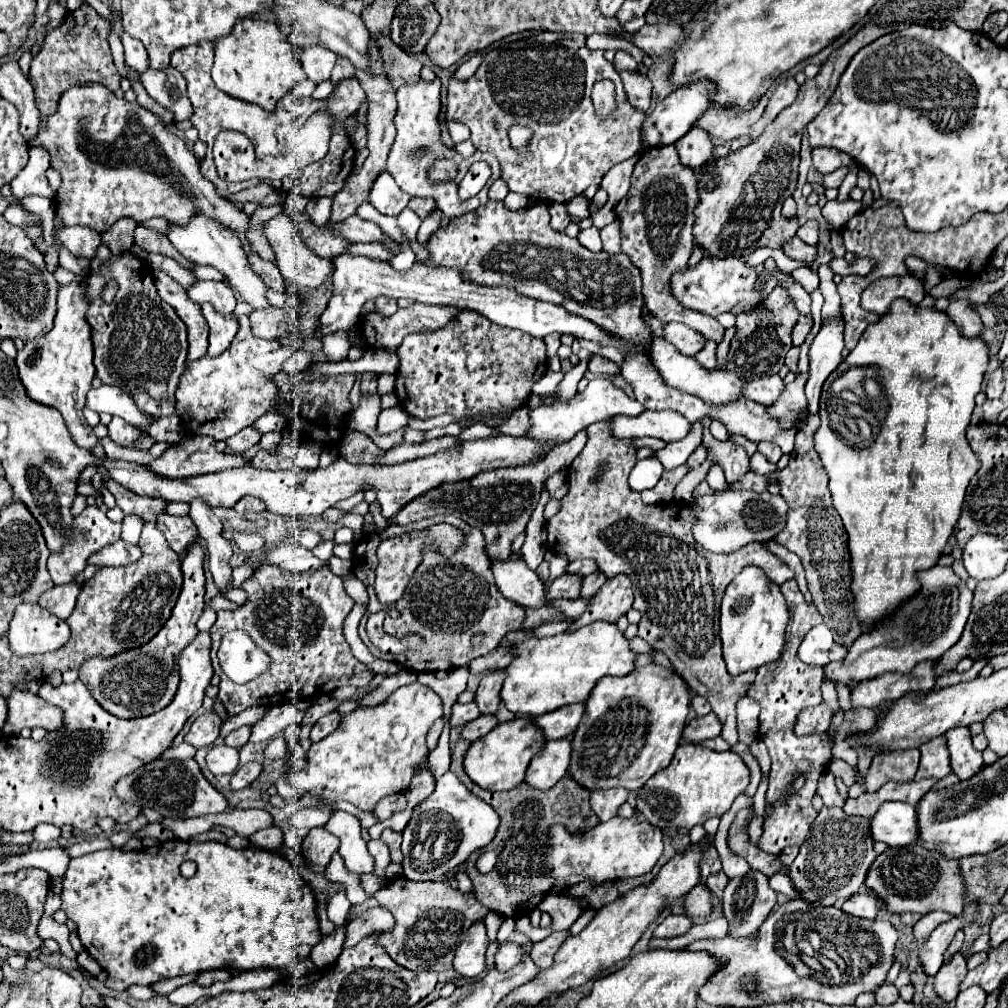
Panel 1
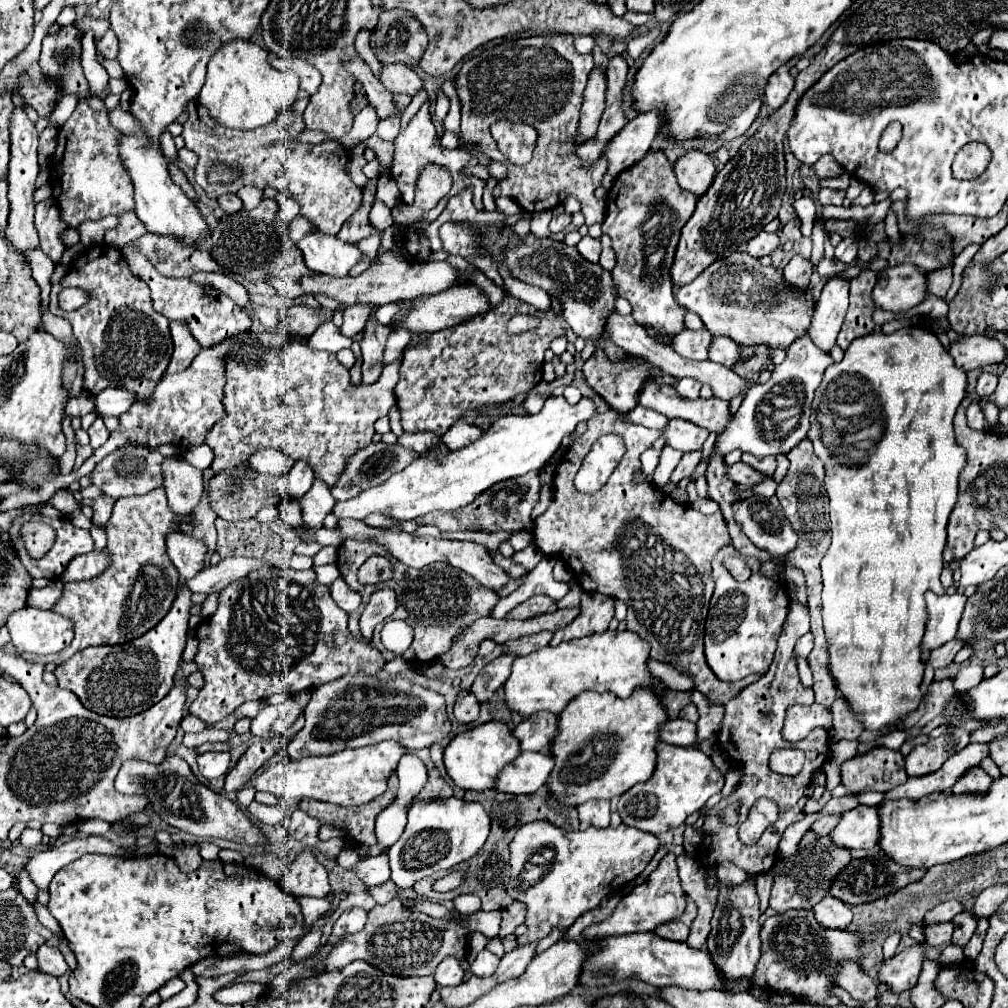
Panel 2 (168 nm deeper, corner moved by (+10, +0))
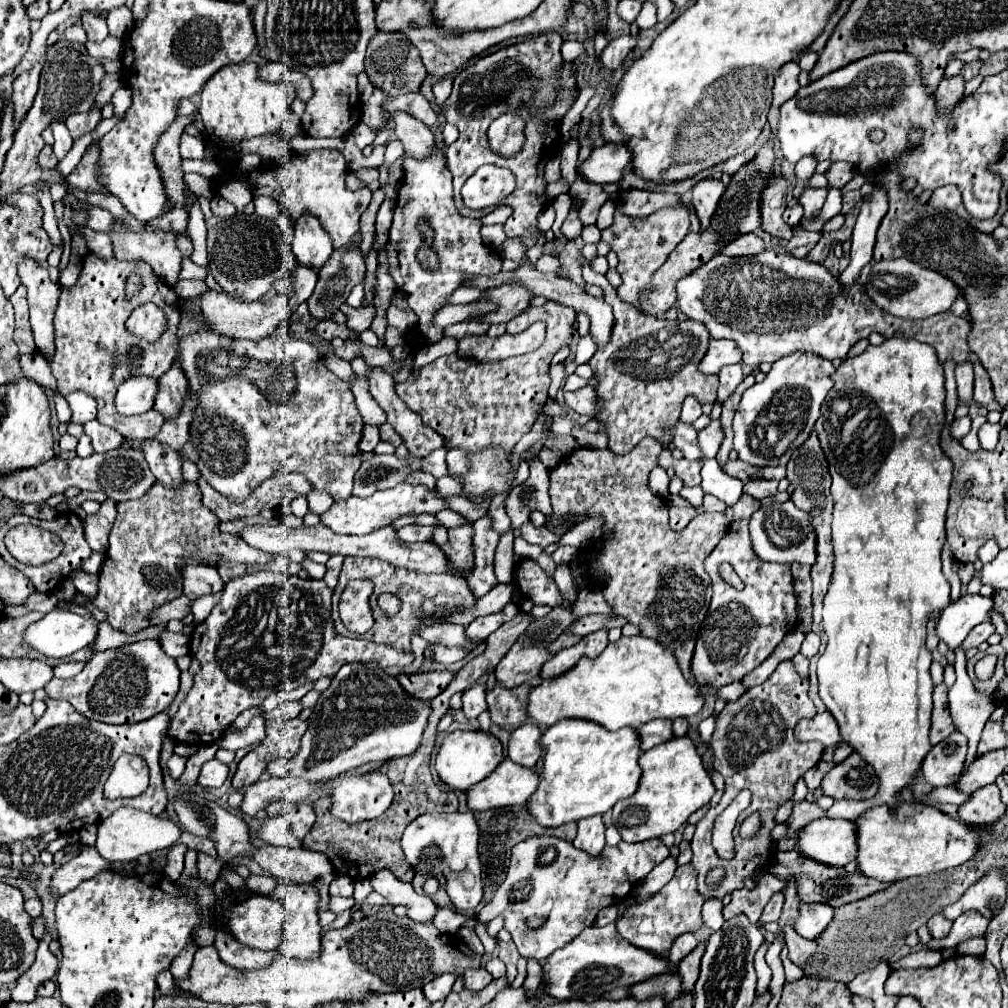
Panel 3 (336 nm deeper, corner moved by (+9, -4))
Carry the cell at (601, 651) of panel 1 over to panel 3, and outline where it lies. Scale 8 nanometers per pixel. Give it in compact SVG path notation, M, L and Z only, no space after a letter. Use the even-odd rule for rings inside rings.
M636 635L636 637L620 637L616 643L608 643L606 649L596 659L580 659L576 667L570 671L556 675L552 679L542 679L536 687L530 687L528 691L528 717L542 725L554 725L556 721L564 717L578 717L578 719L590 719L600 723L602 727L616 731L620 727L634 727L652 721L652 719L676 719L676 717L692 717L702 709L702 697L698 691L698 685L692 681L686 681L674 655L660 647L656 641Z

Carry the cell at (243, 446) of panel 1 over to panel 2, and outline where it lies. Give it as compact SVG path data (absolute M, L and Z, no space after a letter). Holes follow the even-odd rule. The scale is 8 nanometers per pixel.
M295 337L287 339L281 349L267 349L259 343L235 343L225 357L225 417L205 435L205 443L215 455L211 469L239 479L235 469L247 469L253 453L273 447L293 461L305 461L315 477L333 489L349 457L371 443L375 435L373 423L395 405L393 389L399 381L399 367L401 355L383 367L377 383L353 385L349 371L333 353L307 349L301 357L299 339Z

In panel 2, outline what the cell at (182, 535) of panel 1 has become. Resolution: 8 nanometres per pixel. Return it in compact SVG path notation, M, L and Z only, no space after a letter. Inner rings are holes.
M171 533L167 537L167 553L185 581L205 569L207 545L187 533Z

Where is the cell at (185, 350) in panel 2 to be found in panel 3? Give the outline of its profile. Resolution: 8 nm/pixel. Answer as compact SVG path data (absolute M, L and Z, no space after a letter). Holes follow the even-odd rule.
M176 359L170 371L166 371L160 377L160 391L156 395L154 409L162 413L164 417L174 417L180 407L180 399L184 397L184 391L188 387L188 379L184 375L184 369L180 367L180 361Z

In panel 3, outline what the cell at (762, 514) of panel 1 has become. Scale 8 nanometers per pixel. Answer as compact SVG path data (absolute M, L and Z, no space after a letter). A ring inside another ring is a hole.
M792 501L760 507L750 519L752 549L762 561L774 563L806 563L816 561L816 533L812 529L812 515L794 507Z

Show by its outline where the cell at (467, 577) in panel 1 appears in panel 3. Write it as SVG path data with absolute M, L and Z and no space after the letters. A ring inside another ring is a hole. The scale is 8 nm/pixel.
M346 557L344 559L344 565L342 565L342 573L340 573L340 581L334 589L334 595L332 595L332 617L336 621L336 631L344 637L354 637L354 633L350 633L340 615L338 615L338 599L344 591L344 587L348 585L348 581L352 579L372 579L374 581L374 593L370 597L370 607L372 607L372 613L374 613L374 625L370 631L366 631L364 635L360 635L360 639L366 639L366 641L374 641L374 643L384 643L396 651L402 651L402 653L410 653L410 641L414 635L418 635L418 631L422 627L426 627L426 619L428 617L448 617L452 615L452 611L456 607L464 607L464 609L470 609L476 605L476 597L474 593L470 591L466 579L460 579L458 575L448 575L448 573L442 573L442 575L422 575L422 573L412 573L412 571L406 571L406 569L396 569L392 567L390 563L386 561L380 561L380 559L368 559L368 557ZM376 591L390 591L394 595L398 595L402 599L402 607L400 607L400 613L396 617L386 617L380 609L376 609Z

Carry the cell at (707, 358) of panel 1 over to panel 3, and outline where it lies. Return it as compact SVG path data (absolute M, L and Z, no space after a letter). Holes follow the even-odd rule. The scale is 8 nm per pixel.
M696 397L684 399L680 419L682 419L684 423L692 423L692 421L696 421L700 415L702 415L702 405L700 405L700 401L698 401Z

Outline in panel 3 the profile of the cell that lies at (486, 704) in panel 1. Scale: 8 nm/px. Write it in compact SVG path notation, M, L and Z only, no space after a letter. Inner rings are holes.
M560 605L560 607L554 607L546 617L540 617L538 621L534 621L534 623L524 631L524 635L520 635L520 639L512 645L512 649L508 651L508 655L498 663L498 667L496 667L496 671L494 671L496 681L498 681L500 685L512 689L512 687L518 687L518 685L522 685L522 683L534 679L534 677L540 673L542 665L550 659L550 653L546 653L546 645L548 645L550 641L554 641L558 635L562 635L564 629L566 629L574 619L576 619L576 617L572 615L572 611L570 611L570 609L564 609L564 607Z

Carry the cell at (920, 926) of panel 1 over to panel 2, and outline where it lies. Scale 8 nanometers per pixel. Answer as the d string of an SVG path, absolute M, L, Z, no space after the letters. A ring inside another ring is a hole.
M945 901L939 903L935 909L931 909L925 915L925 923L943 923L943 921L951 921L957 913L963 911L963 905L959 901Z

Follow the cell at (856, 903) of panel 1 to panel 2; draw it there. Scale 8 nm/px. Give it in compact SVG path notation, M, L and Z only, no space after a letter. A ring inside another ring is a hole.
M831 895L823 897L815 907L811 907L811 911L823 929L845 929L847 923L851 923L849 905L843 905L843 901Z

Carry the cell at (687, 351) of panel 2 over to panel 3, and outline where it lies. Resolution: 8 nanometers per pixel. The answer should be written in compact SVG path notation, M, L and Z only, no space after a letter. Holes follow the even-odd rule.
M712 341L704 359L700 361L700 371L718 373L722 365L732 365L742 361L742 351L732 341Z

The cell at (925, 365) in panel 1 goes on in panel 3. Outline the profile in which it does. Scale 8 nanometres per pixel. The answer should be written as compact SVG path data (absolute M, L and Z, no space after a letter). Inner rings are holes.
M886 339L882 345L868 345L864 353L856 355L856 357L846 357L842 361L842 365L834 371L832 375L834 387L828 393L826 401L824 401L824 409L822 409L822 417L816 421L816 433L820 439L820 445L824 447L826 459L828 459L828 467L830 467L830 475L832 475L832 499L834 499L834 521L832 521L832 549L834 549L834 569L832 569L832 579L824 597L824 633L828 635L828 645L824 655L818 659L818 681L820 681L820 697L824 701L824 705L828 707L828 711L834 715L834 719L838 721L840 727L840 735L842 739L852 745L878 773L880 777L880 789L878 793L869 800L838 800L826 811L826 815L831 818L841 818L855 820L859 815L866 812L868 809L877 805L898 805L896 801L896 793L904 787L912 783L914 773L920 769L920 763L924 759L924 755L932 749L930 741L928 741L928 733L930 733L930 713L932 713L932 679L930 679L930 663L932 663L932 655L930 651L926 651L924 643L926 643L926 623L930 619L932 613L942 611L942 607L946 607L950 603L950 583L946 581L944 573L942 573L942 561L940 561L940 553L942 553L942 545L946 543L946 531L944 531L944 521L946 521L946 507L948 507L948 489L950 489L950 481L952 481L952 469L954 463L952 459L948 459L940 447L940 431L946 423L946 409L944 409L944 399L946 399L946 389L944 389L944 369L938 361L936 349L932 345L920 343L916 339ZM836 397L852 397L852 407L848 407L848 415L852 417L856 415L860 419L860 423L856 425L854 433L844 435L838 427L834 427L834 423L838 423L842 417L832 419L832 399Z

